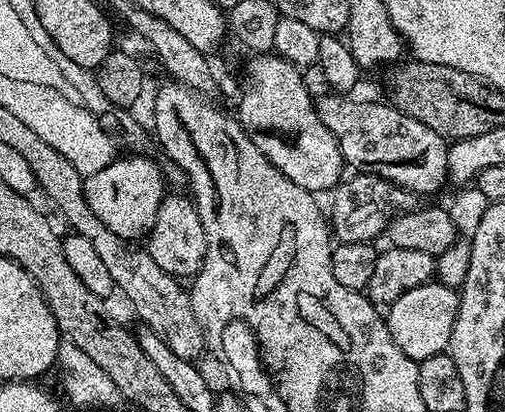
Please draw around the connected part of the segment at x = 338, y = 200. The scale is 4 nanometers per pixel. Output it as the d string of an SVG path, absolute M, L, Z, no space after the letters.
M356 172L345 177L340 185L331 191L332 214L330 210L330 230L337 243L372 242L383 235L389 222L401 212L407 212L417 205L418 198L410 190L403 190L377 174Z

